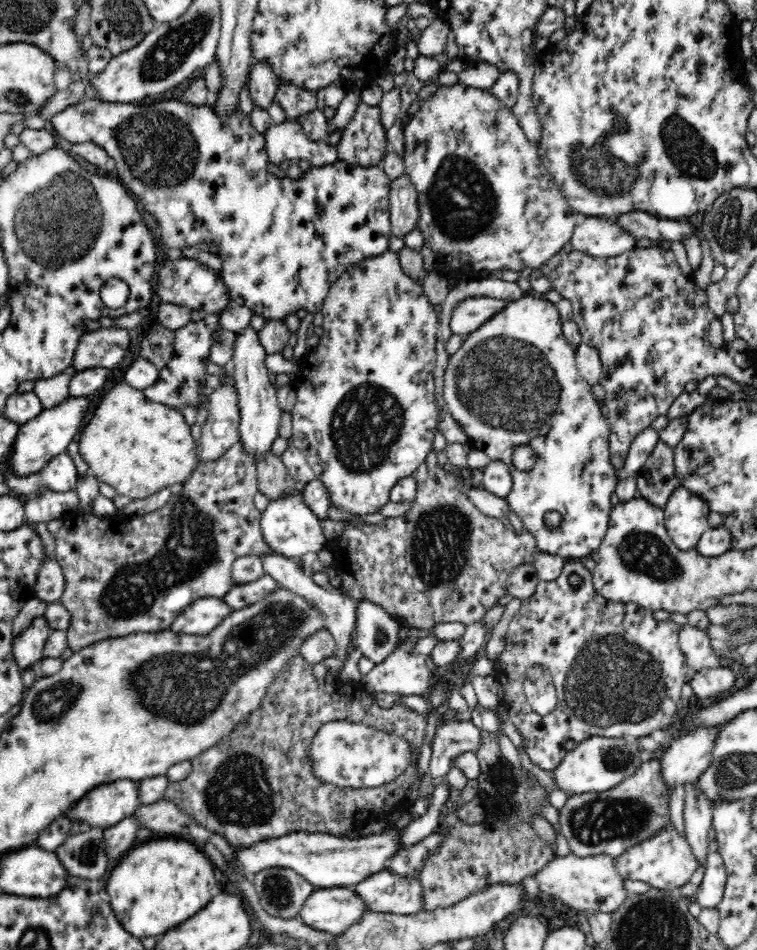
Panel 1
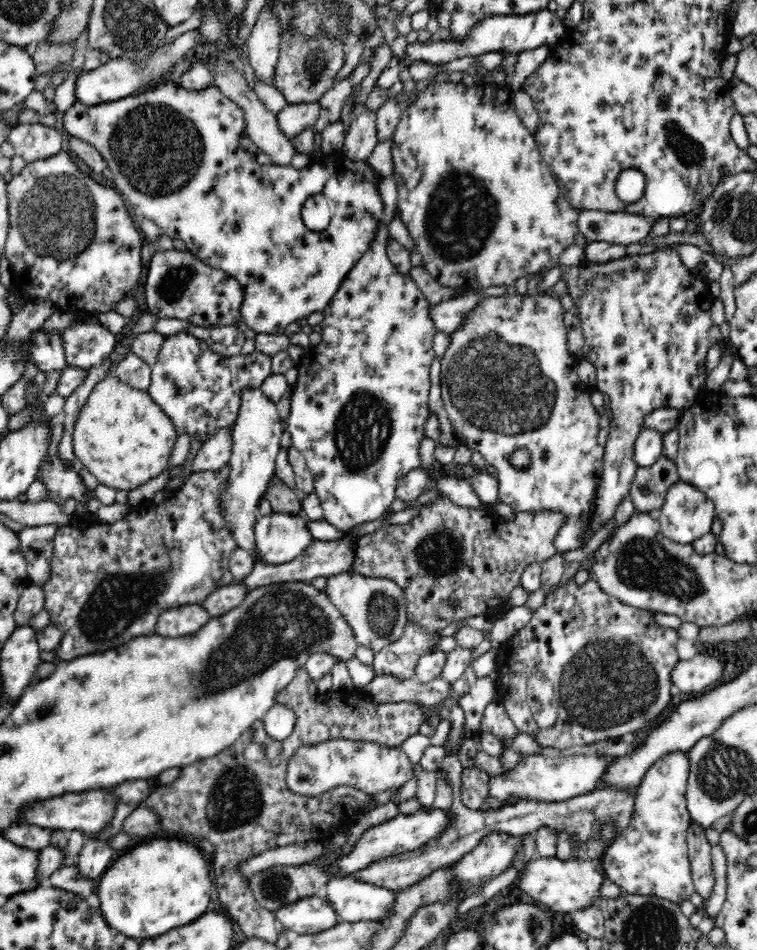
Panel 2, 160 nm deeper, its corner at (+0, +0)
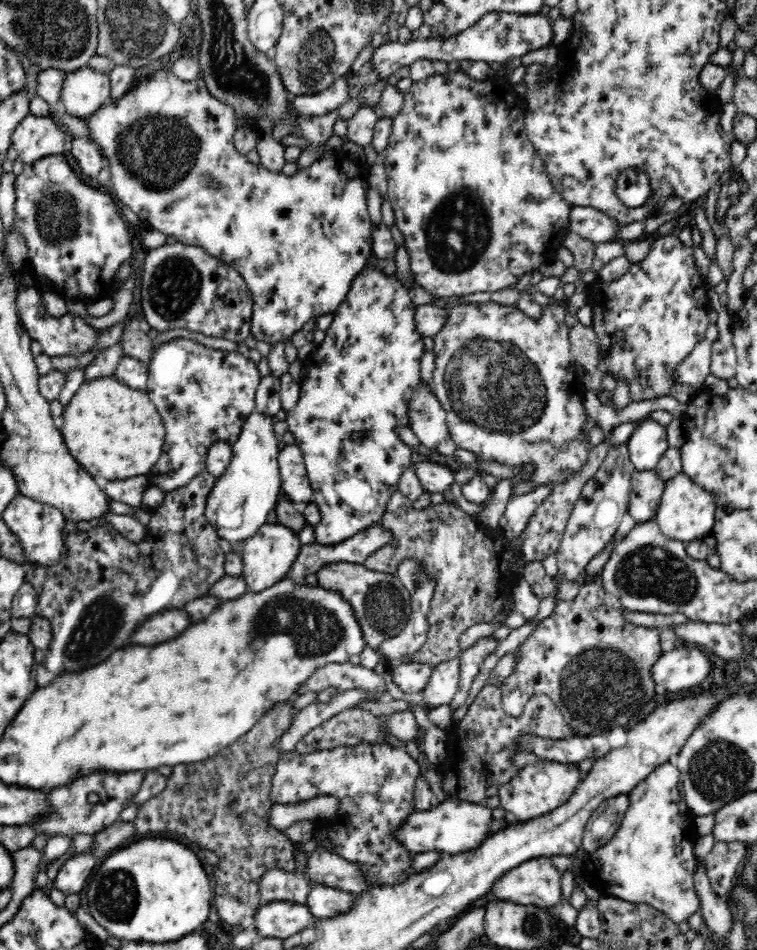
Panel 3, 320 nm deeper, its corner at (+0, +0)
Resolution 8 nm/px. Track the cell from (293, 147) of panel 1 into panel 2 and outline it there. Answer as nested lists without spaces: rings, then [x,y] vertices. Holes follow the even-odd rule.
[[[319,100],[316,102],[302,102],[302,104],[287,104],[277,112],[279,127],[288,138],[306,128],[311,128],[320,114]]]

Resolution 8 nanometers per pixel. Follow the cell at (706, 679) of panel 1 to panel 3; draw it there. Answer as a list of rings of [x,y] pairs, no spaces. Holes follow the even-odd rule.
[[[678,644],[672,650],[660,654],[650,668],[650,675],[654,684],[662,684],[670,692],[680,692],[704,684],[710,670],[712,664],[703,649]]]

